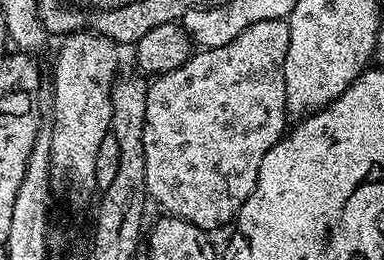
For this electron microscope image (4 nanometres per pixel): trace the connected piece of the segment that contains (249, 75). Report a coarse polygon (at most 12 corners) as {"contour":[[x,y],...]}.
{"contour":[[286,19],[148,86],[148,196],[228,226],[289,127]]}

